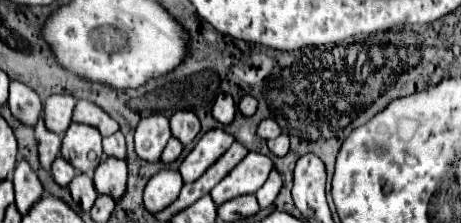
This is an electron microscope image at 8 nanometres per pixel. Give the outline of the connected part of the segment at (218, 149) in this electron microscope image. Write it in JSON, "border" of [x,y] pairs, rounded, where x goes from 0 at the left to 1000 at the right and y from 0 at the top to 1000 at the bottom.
{"border":[[[486,578],[447,587],[390,740],[390,785],[399,821],[425,812],[503,650],[503,632],[508,614]]]}

